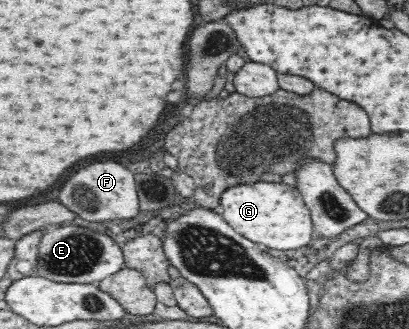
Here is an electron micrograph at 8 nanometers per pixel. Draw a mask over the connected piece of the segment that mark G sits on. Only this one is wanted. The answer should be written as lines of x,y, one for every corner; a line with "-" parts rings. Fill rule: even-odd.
283,182
234,184
222,192
220,204
223,206
223,218
237,234
273,250
301,248
309,244
315,234
310,210
301,193
296,187

